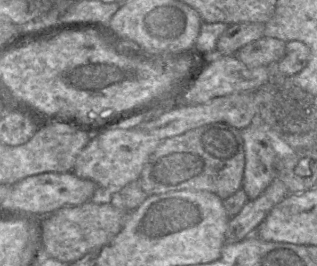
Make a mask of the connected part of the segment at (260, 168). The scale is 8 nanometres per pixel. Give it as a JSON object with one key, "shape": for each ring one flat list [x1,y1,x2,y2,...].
{"shape":[[260,114,253,117,248,127,241,129,241,134,245,151,242,188,249,200,254,200,276,178,278,160,301,149,293,149,282,139,282,133,266,124]]}

